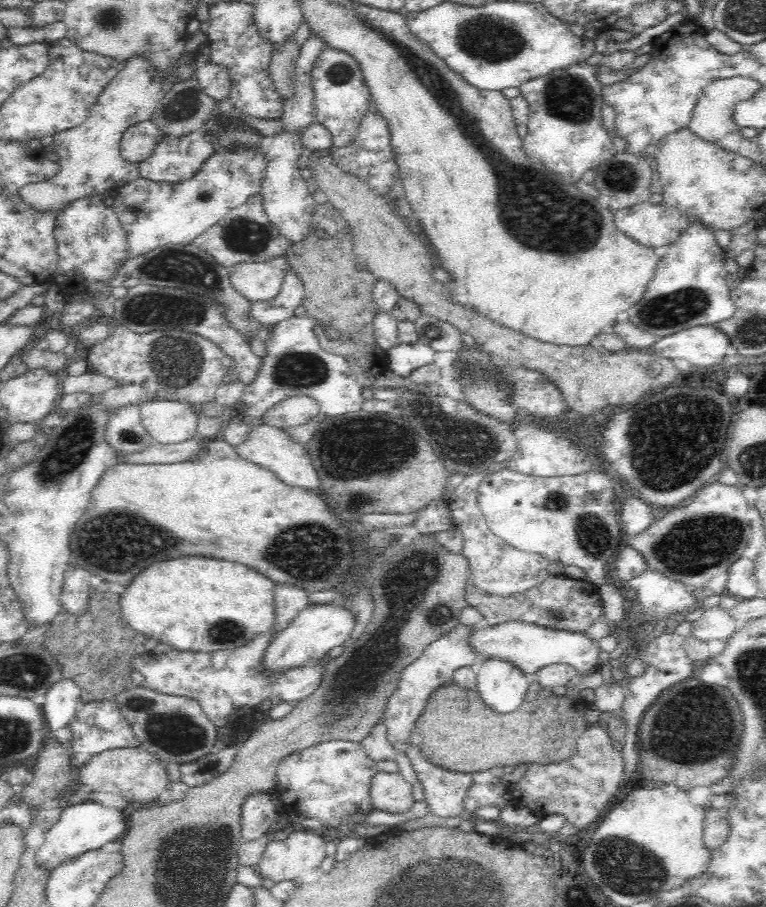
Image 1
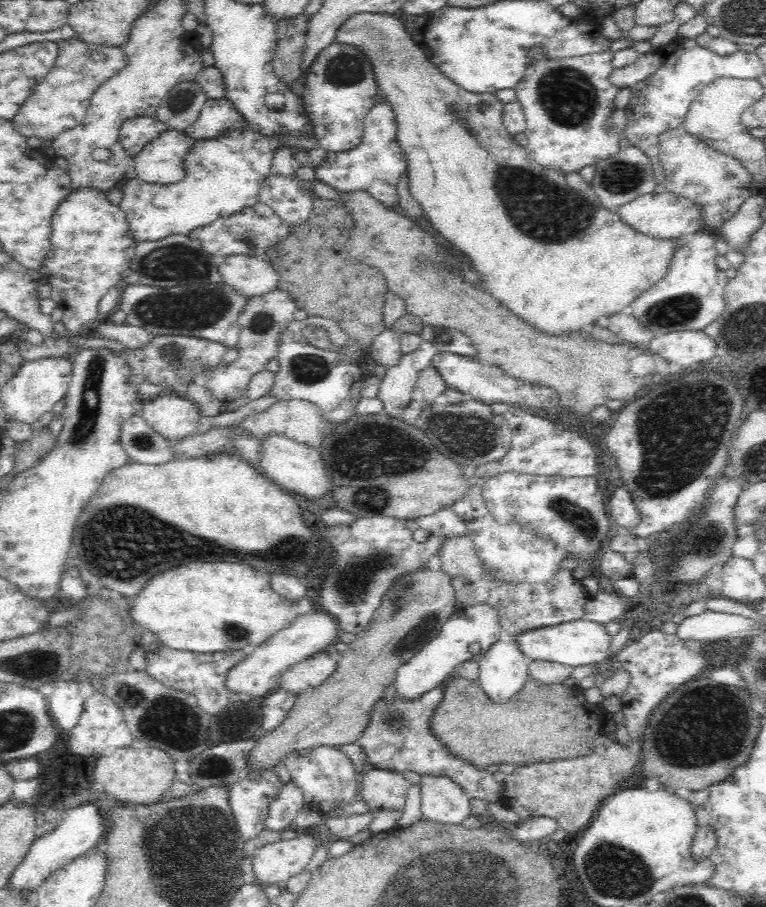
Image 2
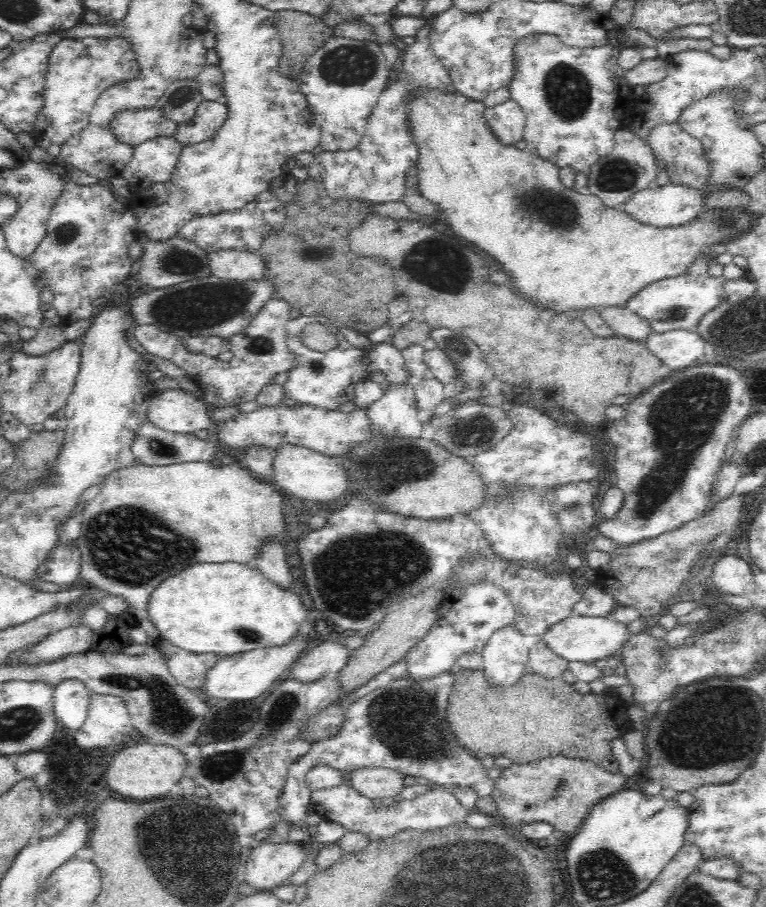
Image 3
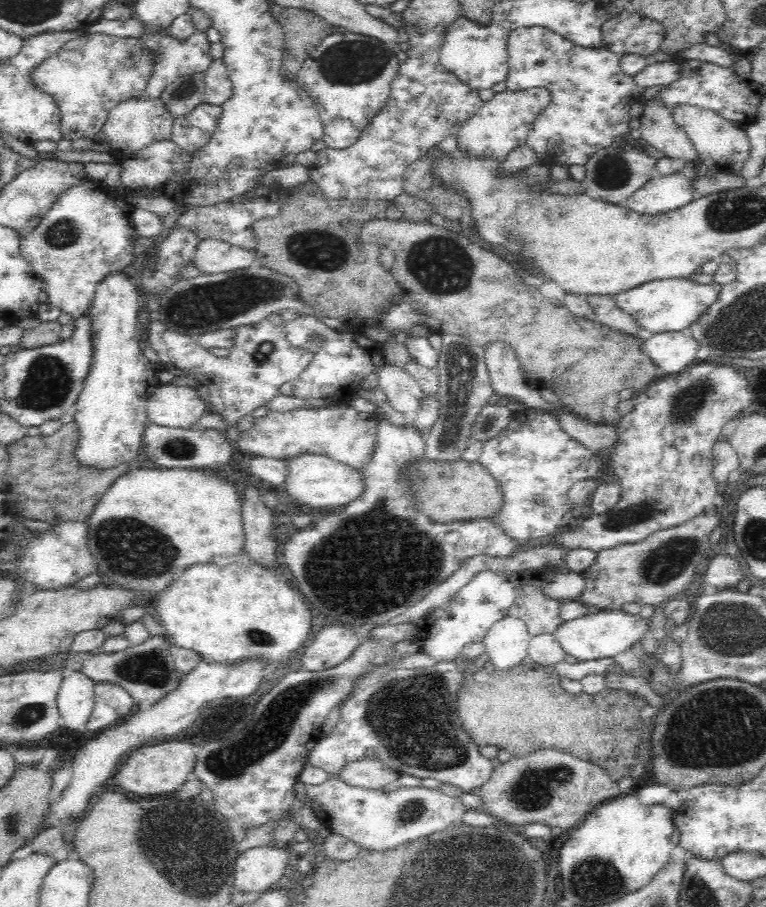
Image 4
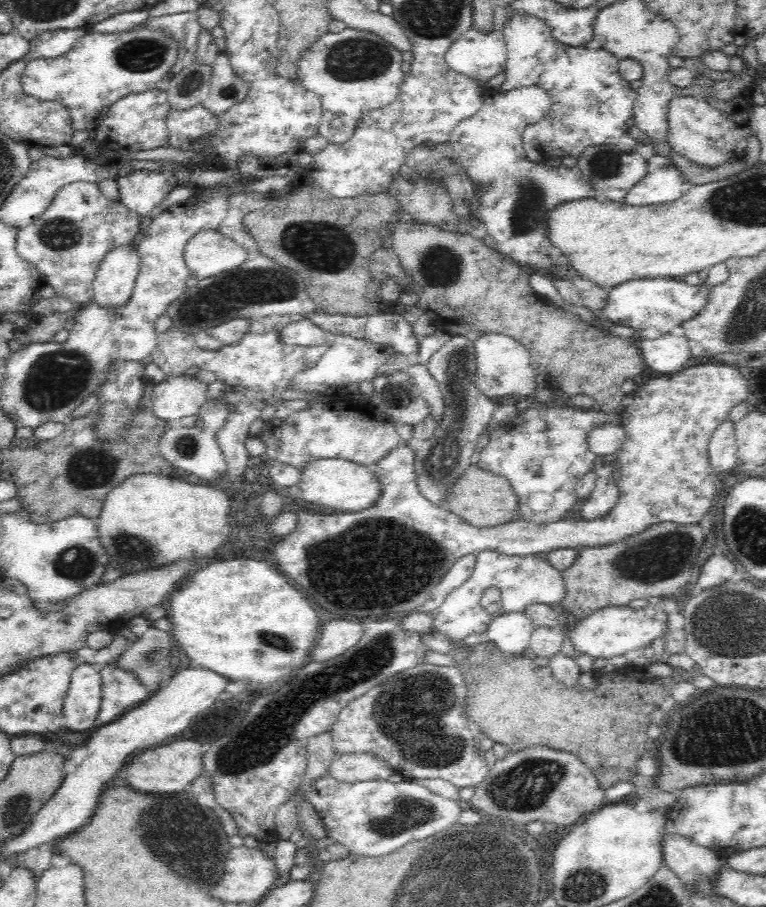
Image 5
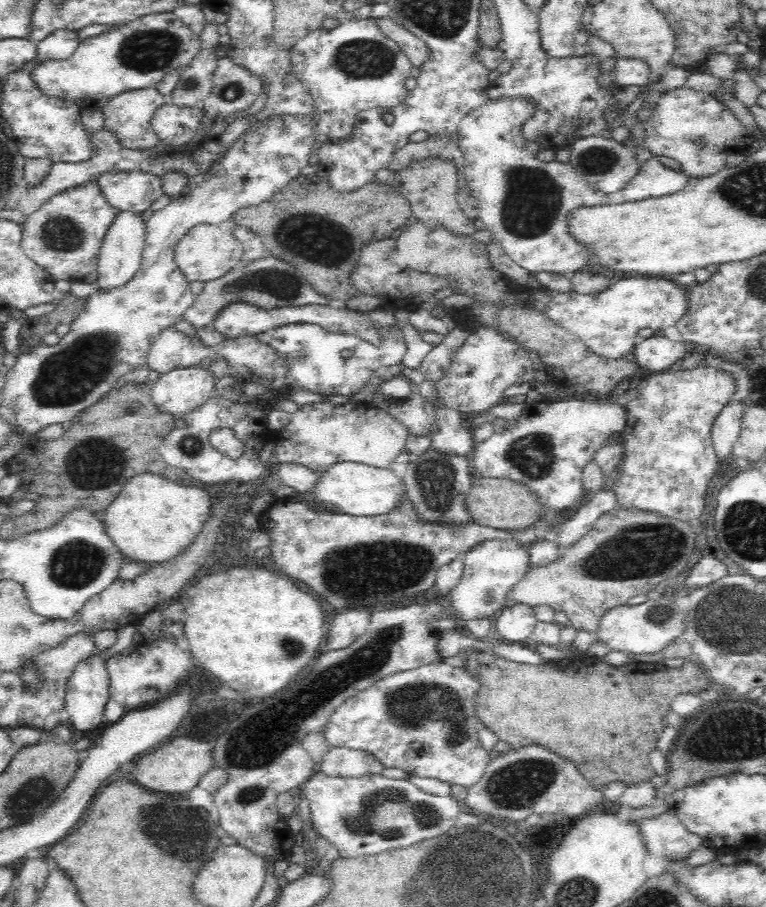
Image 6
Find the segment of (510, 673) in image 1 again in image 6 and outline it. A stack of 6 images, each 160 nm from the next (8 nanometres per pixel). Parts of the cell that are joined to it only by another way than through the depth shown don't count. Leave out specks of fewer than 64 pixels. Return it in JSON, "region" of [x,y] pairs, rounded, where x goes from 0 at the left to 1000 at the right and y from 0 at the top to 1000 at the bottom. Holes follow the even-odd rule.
{"region":[[[681,665],[654,673],[644,685],[645,703],[658,703],[663,710],[684,708],[695,699],[701,687],[696,669]]]}

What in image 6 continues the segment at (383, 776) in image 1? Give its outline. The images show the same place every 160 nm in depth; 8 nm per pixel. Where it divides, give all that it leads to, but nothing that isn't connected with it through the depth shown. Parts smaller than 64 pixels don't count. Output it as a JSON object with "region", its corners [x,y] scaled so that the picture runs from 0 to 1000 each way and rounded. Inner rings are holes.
{"region":[[[431,824],[414,849],[435,857],[460,858],[497,853],[501,846],[483,830],[452,824]]]}

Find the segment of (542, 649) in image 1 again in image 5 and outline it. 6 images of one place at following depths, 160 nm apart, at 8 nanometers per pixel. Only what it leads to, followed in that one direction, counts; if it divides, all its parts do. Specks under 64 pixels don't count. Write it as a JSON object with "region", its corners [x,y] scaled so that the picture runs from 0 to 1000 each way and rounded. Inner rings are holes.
{"region":[[[820,667],[795,668],[775,674],[770,679],[748,685],[743,688],[738,700],[744,702],[744,709],[756,723],[770,724],[772,728],[787,725],[792,728],[799,723],[812,723],[820,717],[833,717],[846,713],[852,706],[862,703],[871,693],[872,675],[864,667],[843,667],[837,671],[825,671]]]}

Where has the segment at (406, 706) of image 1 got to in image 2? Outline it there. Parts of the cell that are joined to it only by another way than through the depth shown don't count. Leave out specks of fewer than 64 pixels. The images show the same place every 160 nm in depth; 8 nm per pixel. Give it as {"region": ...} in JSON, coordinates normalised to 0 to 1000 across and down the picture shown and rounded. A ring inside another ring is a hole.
{"region":[[[634,666],[615,669],[599,667],[574,693],[572,702],[557,708],[546,721],[518,739],[517,767],[525,773],[537,773],[548,770],[556,762],[578,757],[591,748],[598,733],[611,729],[625,731],[637,716],[655,703],[648,671]]]}

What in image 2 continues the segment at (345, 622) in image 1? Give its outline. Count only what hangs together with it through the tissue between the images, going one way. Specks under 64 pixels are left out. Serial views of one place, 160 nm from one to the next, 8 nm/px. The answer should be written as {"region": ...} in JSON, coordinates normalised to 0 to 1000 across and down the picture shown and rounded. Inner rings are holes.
{"region":[[[410,673],[399,677],[389,677],[379,690],[360,697],[347,708],[330,713],[325,724],[298,740],[295,756],[303,763],[313,763],[317,767],[339,770],[362,761],[368,743],[393,728],[420,719],[436,708],[441,701],[441,688],[437,681],[423,673]]]}

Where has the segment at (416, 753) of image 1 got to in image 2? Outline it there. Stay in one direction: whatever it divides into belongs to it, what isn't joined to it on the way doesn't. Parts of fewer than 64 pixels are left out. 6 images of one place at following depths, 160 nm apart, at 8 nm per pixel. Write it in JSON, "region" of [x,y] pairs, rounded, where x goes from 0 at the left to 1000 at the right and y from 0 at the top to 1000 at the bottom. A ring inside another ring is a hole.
{"region":[[[548,853],[550,894],[554,904],[601,910],[621,890],[604,869],[586,856]]]}

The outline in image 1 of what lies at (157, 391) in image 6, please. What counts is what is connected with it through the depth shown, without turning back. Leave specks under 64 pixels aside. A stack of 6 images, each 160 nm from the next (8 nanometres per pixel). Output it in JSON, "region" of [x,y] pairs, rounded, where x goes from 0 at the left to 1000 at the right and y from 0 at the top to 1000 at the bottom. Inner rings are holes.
{"region":[[[223,441],[185,442],[180,447],[184,467],[197,486],[231,491],[257,483],[260,452]]]}

